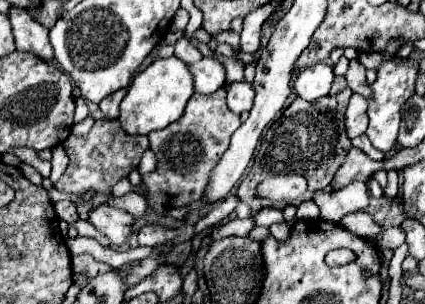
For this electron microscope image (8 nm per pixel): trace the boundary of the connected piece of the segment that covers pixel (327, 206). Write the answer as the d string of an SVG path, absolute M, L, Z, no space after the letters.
M352 182L336 192L314 192L314 202L320 206L320 218L328 222L340 222L350 212L364 210L368 206L368 190L364 182Z

